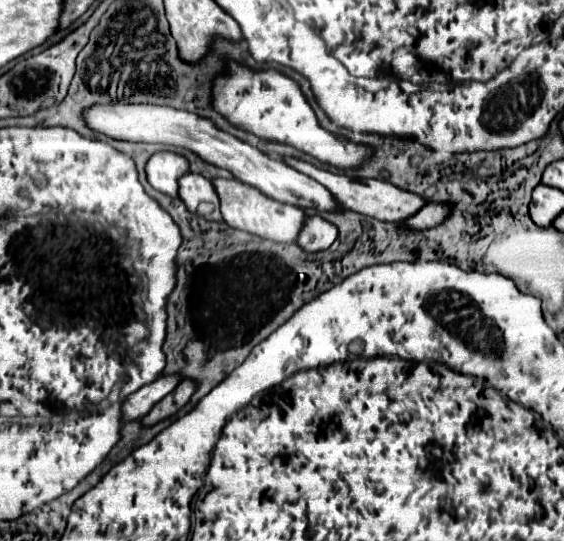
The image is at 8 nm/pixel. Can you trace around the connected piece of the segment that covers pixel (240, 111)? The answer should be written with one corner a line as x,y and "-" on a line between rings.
231,62
229,74
217,78
213,94
217,112
221,112
237,128
253,132
267,140
289,144
301,152
319,158
321,162
333,164
337,168
357,168
365,158
371,156
369,146
353,144
337,134
323,130
299,86
287,76
281,76
281,80
277,80
277,70
253,72
237,66
237,62

